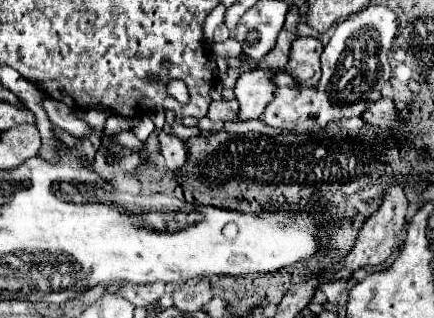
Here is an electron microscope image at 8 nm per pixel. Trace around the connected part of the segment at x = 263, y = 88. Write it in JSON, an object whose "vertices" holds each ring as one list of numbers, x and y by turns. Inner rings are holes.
{"vertices":[[273,70,241,72,235,84,235,98,239,102,239,120,255,120,263,114,275,86,271,84]]}

